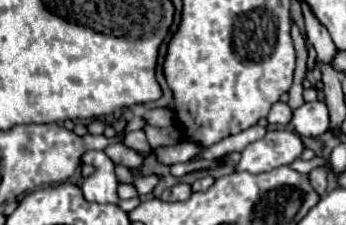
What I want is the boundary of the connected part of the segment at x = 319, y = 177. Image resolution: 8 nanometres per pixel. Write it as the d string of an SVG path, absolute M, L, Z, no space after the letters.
M318 167L318 169L310 171L310 185L314 187L314 191L318 195L326 193L326 175L328 175L328 171L324 167Z

